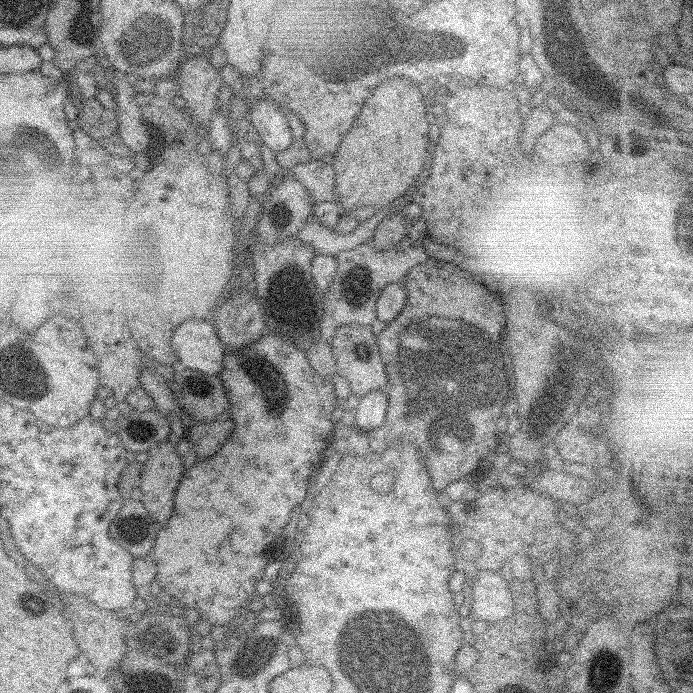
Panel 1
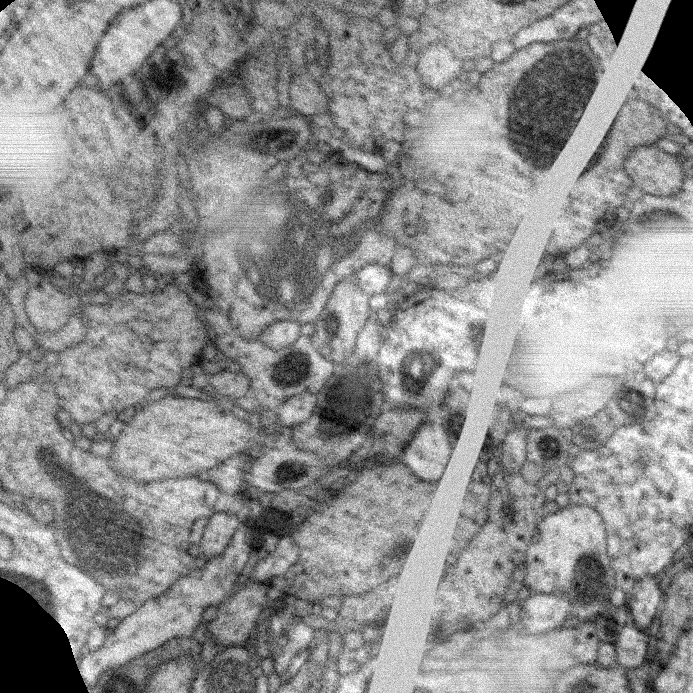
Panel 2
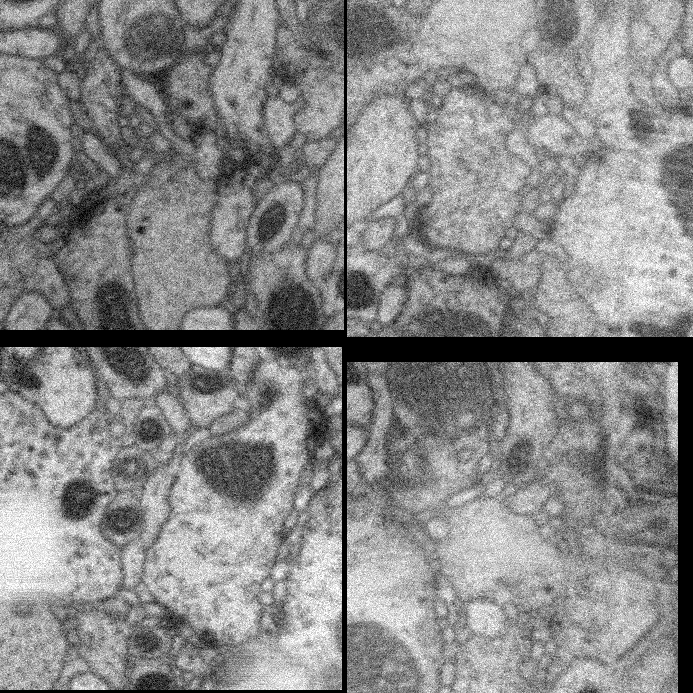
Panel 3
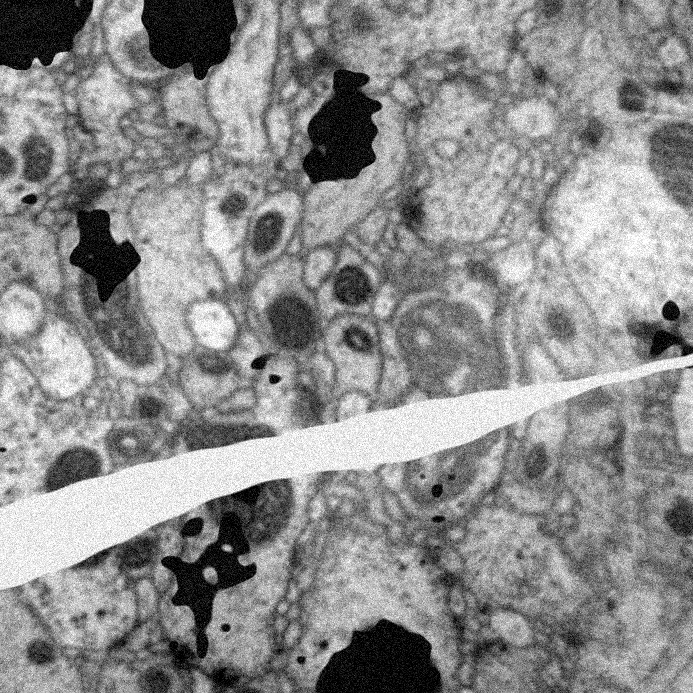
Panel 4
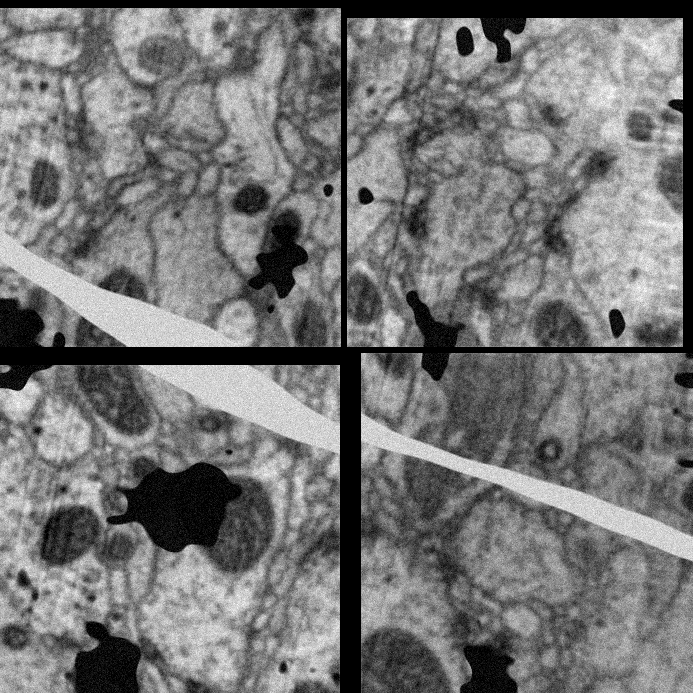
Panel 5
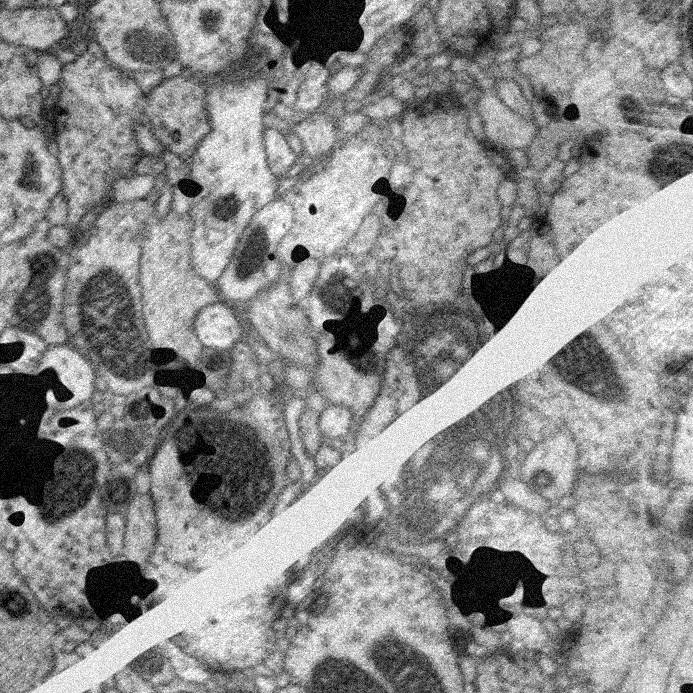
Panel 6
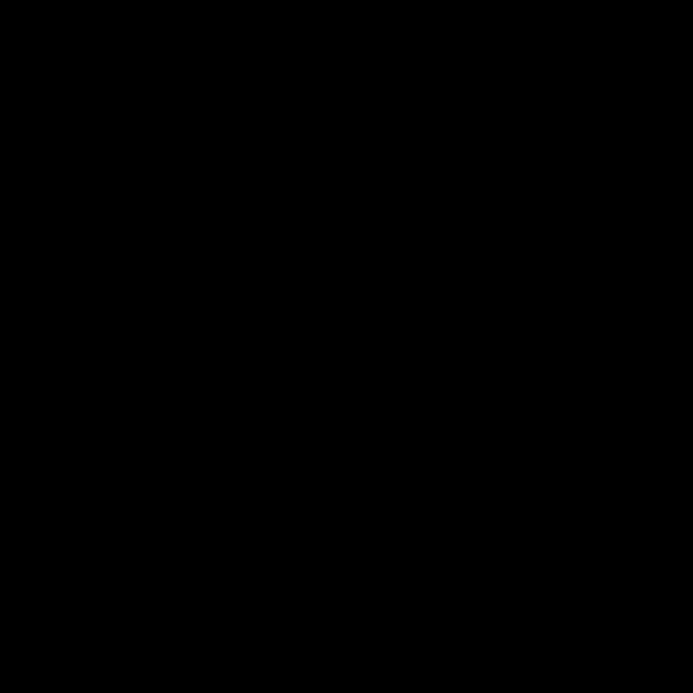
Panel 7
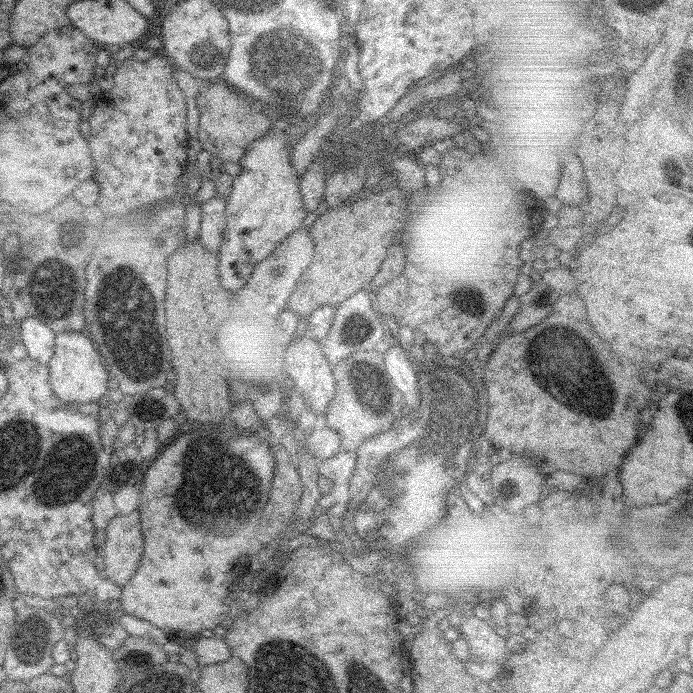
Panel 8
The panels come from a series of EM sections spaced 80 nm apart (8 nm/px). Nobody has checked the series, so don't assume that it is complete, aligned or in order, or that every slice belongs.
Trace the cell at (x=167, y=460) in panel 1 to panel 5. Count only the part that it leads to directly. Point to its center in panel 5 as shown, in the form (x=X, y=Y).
(x=140, y=571)

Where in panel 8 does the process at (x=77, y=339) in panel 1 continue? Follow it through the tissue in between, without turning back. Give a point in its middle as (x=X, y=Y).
(x=76, y=374)

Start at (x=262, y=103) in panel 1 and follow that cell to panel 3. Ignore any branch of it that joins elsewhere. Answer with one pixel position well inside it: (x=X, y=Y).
(x=278, y=116)

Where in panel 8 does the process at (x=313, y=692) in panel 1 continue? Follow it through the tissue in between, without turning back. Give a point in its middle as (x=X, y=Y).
(x=224, y=683)

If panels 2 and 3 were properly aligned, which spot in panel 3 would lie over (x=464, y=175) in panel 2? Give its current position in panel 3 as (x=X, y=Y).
(x=375, y=569)

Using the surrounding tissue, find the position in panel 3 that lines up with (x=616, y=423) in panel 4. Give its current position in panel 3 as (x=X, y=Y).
(x=600, y=434)

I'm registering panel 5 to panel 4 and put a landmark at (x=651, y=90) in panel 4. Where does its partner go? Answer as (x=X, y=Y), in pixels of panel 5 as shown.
(x=659, y=122)

